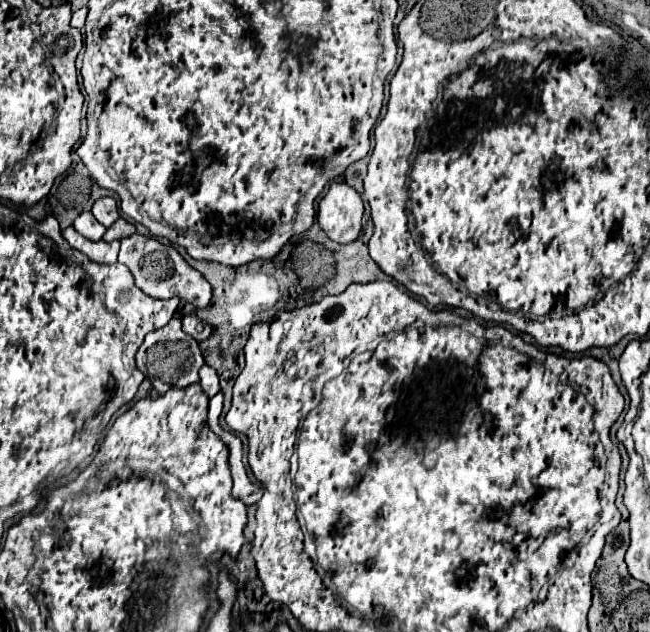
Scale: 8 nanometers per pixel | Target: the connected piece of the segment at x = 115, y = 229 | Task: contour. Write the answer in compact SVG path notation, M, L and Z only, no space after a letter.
M121 217L121 219L117 219L117 221L107 229L107 233L103 235L103 239L105 239L105 241L113 241L113 239L129 237L129 235L133 235L133 233L135 233L135 225Z

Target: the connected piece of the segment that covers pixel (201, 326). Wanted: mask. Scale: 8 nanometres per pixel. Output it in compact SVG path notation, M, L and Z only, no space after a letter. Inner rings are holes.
M183 315L183 329L185 333L189 333L191 337L195 337L197 341L203 341L211 335L211 325L207 325L205 321L201 321L197 315Z

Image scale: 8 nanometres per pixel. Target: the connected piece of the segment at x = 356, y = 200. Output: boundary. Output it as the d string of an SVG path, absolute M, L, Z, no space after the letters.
M331 183L317 211L317 221L327 237L337 243L355 241L361 235L361 217L361 195L345 183Z

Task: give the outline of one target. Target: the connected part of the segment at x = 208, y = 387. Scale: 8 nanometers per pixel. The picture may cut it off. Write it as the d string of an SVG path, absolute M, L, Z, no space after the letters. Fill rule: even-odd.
M203 365L201 371L199 371L199 375L201 375L201 387L203 387L203 391L209 397L213 397L221 389L219 387L219 375L217 375L217 371L213 367L209 367L209 365Z

